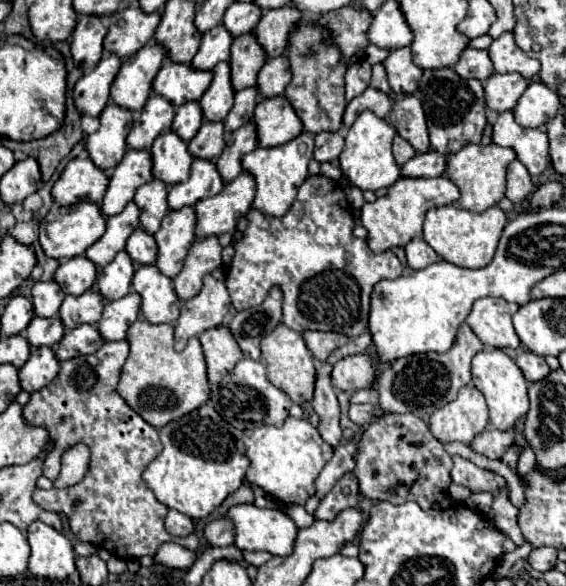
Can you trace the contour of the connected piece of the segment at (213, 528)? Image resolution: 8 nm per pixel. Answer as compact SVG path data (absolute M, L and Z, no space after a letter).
M216 519L206 525L204 537L210 547L228 547L234 541L234 529L228 519Z

